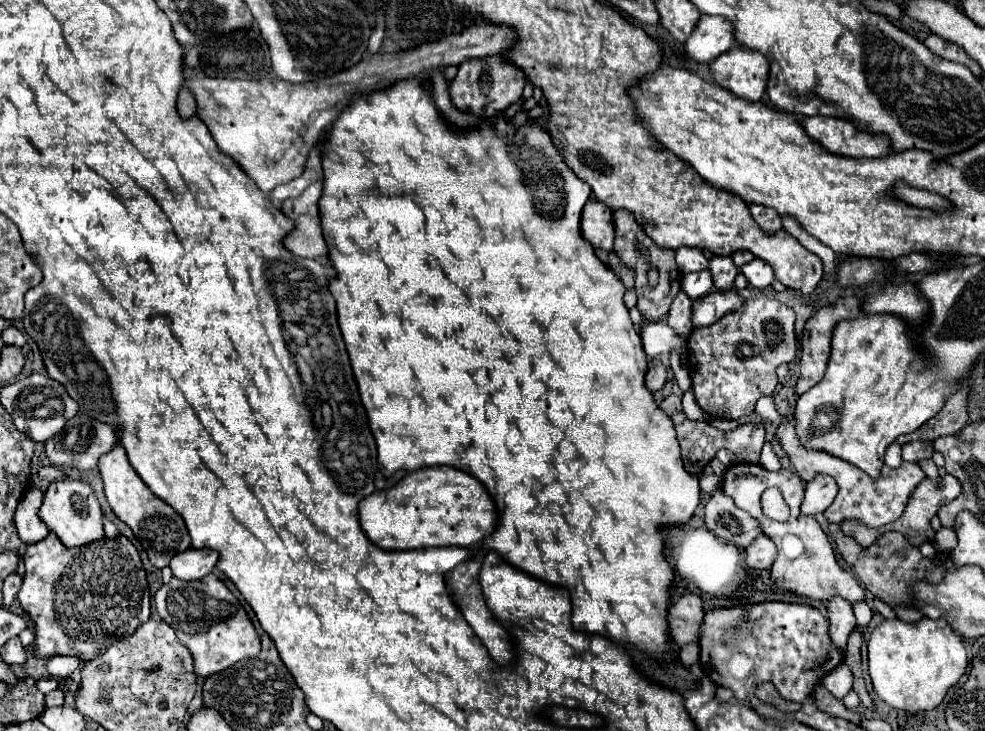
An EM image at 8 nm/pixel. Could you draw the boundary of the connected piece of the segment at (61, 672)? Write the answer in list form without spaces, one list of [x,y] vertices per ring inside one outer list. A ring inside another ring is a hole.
[[[52,657],[48,659],[48,673],[52,677],[70,677],[78,665],[80,659],[76,657]]]

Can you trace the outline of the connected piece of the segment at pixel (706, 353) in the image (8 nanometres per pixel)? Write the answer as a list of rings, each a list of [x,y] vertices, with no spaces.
[[[758,297],[758,299],[746,299],[742,307],[728,311],[724,317],[720,317],[716,323],[694,329],[692,335],[688,337],[688,371],[692,377],[692,389],[696,395],[698,405],[714,419],[744,419],[752,415],[754,405],[760,397],[772,395],[778,377],[776,369],[782,363],[792,363],[796,357],[796,333],[794,333],[794,311],[786,307],[784,303],[768,297]]]

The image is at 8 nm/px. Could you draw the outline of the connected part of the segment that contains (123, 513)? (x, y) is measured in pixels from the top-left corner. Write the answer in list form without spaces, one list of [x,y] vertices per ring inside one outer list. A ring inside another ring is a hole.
[[[120,443],[108,455],[104,455],[104,459],[100,459],[100,473],[104,481],[104,493],[112,511],[142,541],[142,549],[148,553],[148,559],[156,569],[166,567],[174,553],[186,551],[190,547],[190,535],[186,531],[182,517],[144,485],[140,475],[132,469],[126,451]],[[142,521],[144,521],[144,537],[142,537]]]

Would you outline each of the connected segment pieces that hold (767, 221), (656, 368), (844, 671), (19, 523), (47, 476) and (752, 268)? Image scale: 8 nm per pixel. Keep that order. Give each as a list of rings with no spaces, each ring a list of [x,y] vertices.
[[[750,205],[750,213],[764,233],[772,235],[782,229],[782,223],[780,223],[780,217],[776,215],[776,211],[772,211],[768,207],[760,207],[760,205]]]
[[[652,361],[650,369],[646,373],[646,385],[648,385],[648,389],[652,389],[652,393],[656,393],[658,389],[662,389],[662,385],[666,383],[666,375],[668,375],[666,365],[662,361]]]
[[[842,663],[836,671],[828,673],[826,679],[822,679],[822,685],[824,685],[836,699],[844,699],[844,695],[852,689],[852,671],[848,669],[846,663]]]
[[[30,487],[30,489],[26,489],[24,497],[18,503],[18,509],[14,515],[14,527],[16,527],[18,537],[26,545],[38,543],[48,535],[48,527],[38,517],[42,497],[44,497],[44,493],[40,489]]]
[[[45,465],[39,469],[39,476],[49,482],[62,480],[66,477],[66,471],[60,467],[52,467],[52,465]]]
[[[754,257],[750,263],[746,263],[744,267],[740,267],[740,273],[748,279],[748,283],[752,285],[752,287],[756,287],[756,289],[766,289],[766,287],[770,287],[770,283],[774,281],[774,271],[772,271],[772,267],[766,263],[766,261],[762,261],[762,259],[758,259],[758,257]]]

